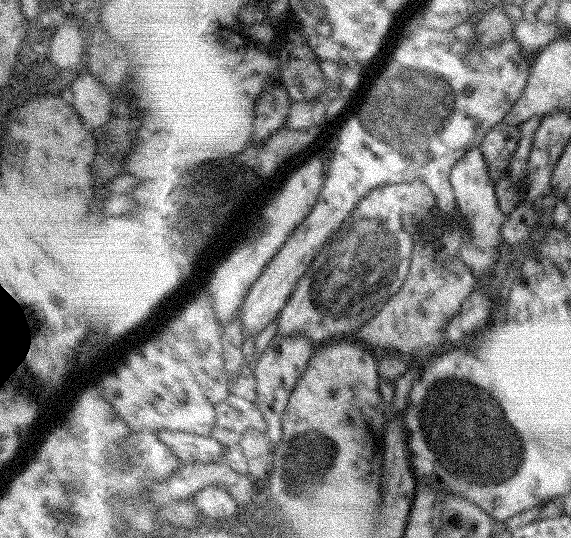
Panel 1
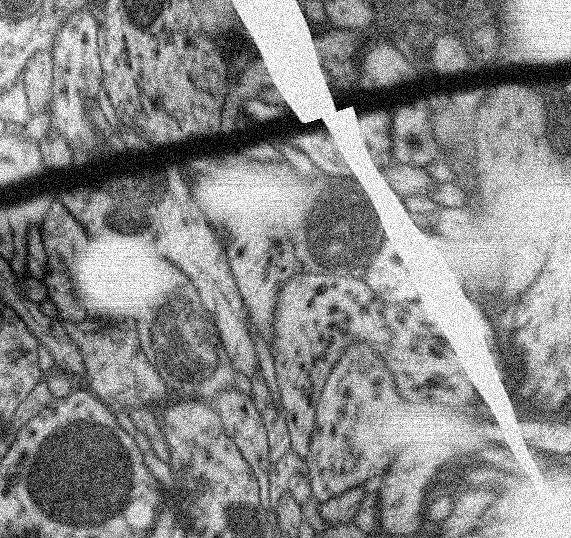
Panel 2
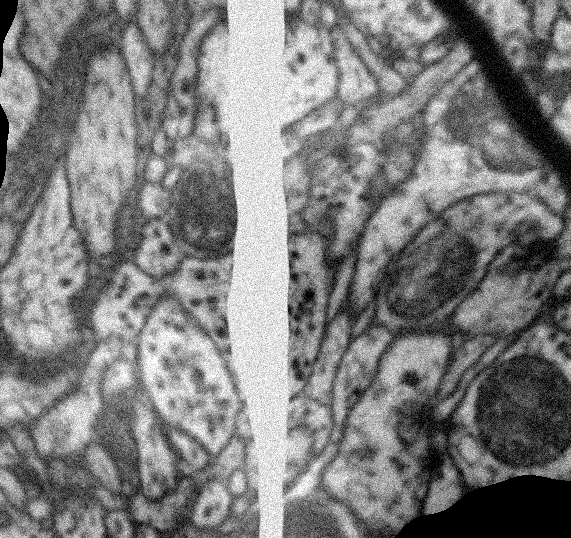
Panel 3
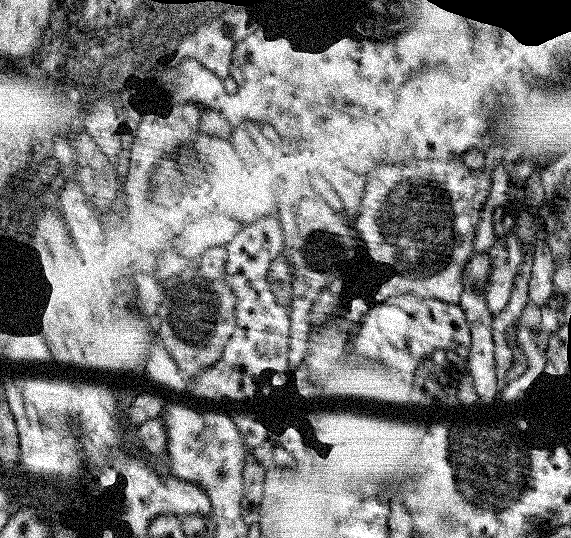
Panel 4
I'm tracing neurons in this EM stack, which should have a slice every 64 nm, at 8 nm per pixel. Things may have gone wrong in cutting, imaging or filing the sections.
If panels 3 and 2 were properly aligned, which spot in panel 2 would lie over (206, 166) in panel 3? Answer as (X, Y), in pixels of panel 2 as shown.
(345, 190)

